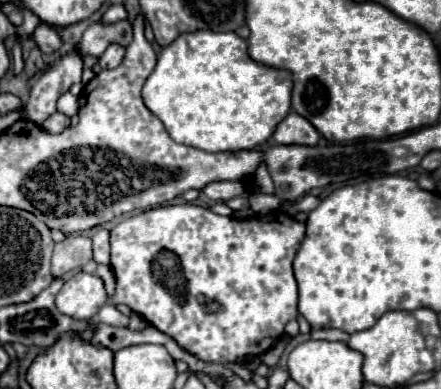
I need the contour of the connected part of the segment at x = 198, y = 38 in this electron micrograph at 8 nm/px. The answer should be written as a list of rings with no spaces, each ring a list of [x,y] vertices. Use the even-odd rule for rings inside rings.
[[[197,30],[181,34],[161,50],[157,66],[143,86],[143,102],[179,144],[195,146],[207,152],[253,150],[271,138],[279,120],[283,120],[283,116],[291,110],[291,88],[291,74],[251,60],[247,54],[247,42],[235,32]]]

